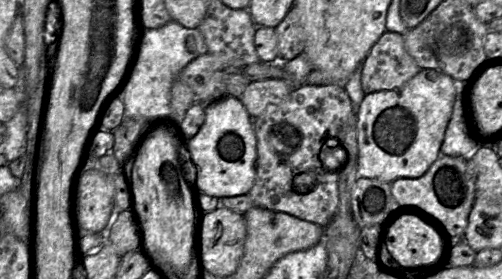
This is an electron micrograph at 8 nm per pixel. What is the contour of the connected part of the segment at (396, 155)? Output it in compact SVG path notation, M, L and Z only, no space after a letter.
M422 69L399 88L366 94L361 104L355 107L358 177L392 183L398 178L422 176L441 154L440 148L451 118L456 94L457 82L451 76L433 69Z

